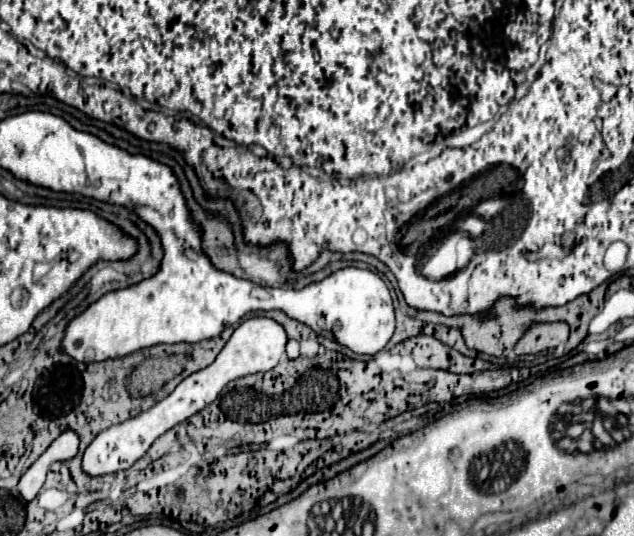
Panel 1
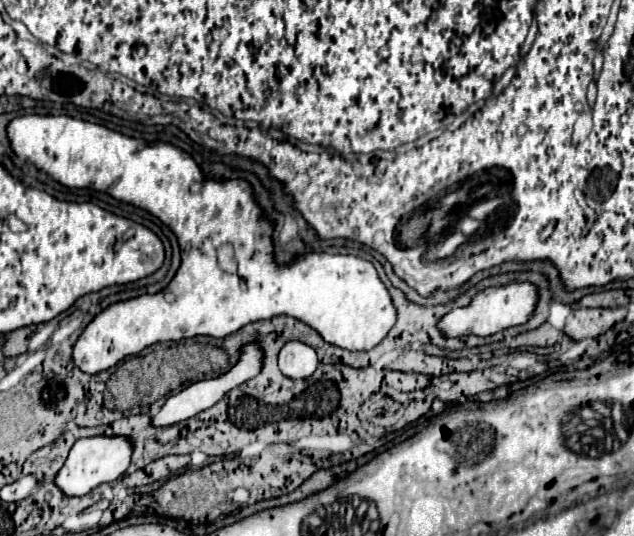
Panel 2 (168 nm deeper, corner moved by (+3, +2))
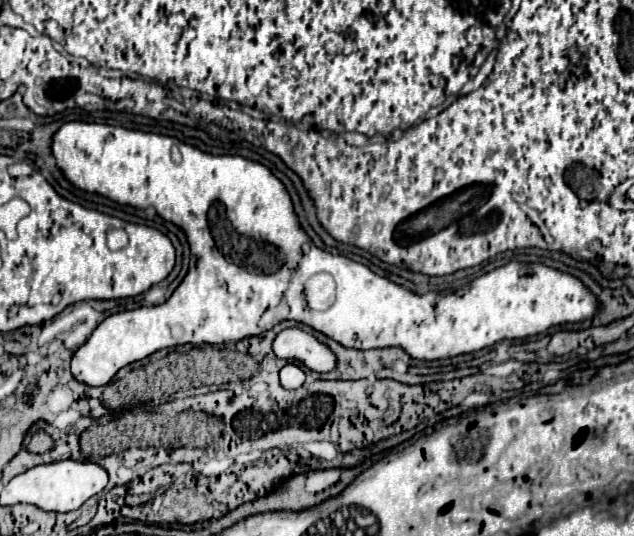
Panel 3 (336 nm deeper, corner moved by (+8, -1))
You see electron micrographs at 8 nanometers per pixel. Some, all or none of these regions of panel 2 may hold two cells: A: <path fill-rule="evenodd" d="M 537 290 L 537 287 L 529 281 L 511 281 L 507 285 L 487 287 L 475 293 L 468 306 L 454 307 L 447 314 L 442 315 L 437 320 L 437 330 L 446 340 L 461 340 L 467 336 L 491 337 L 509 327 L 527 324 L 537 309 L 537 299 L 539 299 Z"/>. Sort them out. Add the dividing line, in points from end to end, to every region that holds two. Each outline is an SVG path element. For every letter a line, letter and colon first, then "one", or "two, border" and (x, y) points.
A: one

